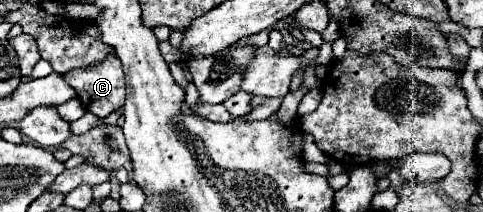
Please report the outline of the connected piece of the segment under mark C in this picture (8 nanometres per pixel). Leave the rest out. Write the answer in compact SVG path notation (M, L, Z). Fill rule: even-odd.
M115 55L107 57L101 65L77 69L63 77L77 91L83 107L99 119L123 109L125 75L121 61Z

